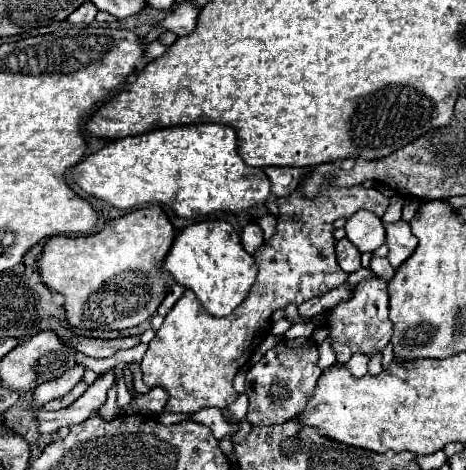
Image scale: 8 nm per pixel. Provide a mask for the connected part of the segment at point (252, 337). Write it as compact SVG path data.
M303 179L295 193L277 199L279 217L275 233L265 241L253 259L257 263L257 281L253 283L247 299L233 311L231 317L213 317L197 301L193 291L185 291L183 297L165 317L165 323L157 331L157 337L149 343L149 349L141 361L143 381L149 387L163 387L169 393L167 413L197 413L205 407L229 407L237 399L233 389L233 377L243 367L253 349L265 339L271 329L271 315L277 309L285 309L289 303L301 305L317 295L323 295L347 281L347 273L339 271L335 259L333 221L339 217L349 219L359 209L373 211L383 217L389 199L377 189L355 187L331 187L323 183L313 199L303 195Z

